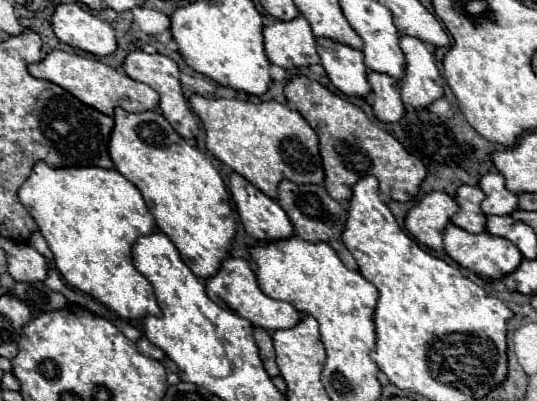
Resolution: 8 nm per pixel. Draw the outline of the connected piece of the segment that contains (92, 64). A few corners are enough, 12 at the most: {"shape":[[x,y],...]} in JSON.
{"shape":[[52,50],[30,64],[34,78],[62,86],[112,116],[116,106],[158,106],[148,84],[96,58]]}

